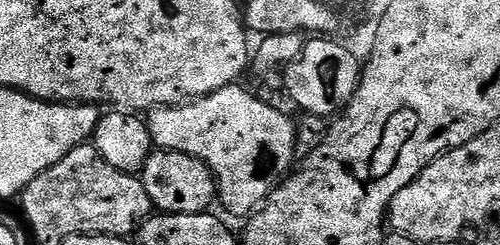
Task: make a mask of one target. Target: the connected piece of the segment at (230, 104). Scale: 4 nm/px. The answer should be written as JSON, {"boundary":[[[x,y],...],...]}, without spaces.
{"boundary":[[[243,85],[217,89],[200,99],[179,103],[176,107],[155,107],[145,119],[151,142],[160,151],[176,151],[189,157],[197,157],[215,175],[217,199],[231,215],[250,217],[262,208],[280,183],[290,176],[296,166],[296,124],[283,111],[271,103],[258,99]]]}

